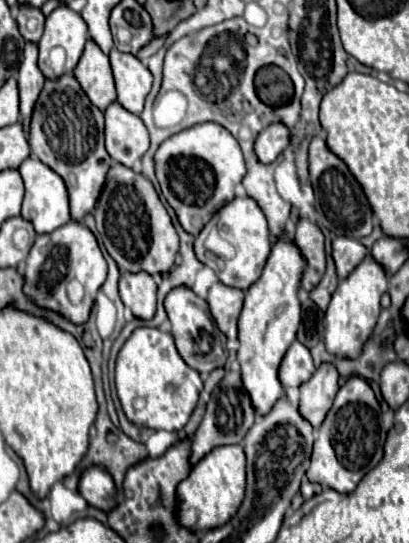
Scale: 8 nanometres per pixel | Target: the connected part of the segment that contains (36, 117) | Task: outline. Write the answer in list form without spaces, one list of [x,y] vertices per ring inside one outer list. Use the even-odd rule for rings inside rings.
[[[63,75],[57,81],[45,81],[31,117],[29,131],[31,153],[51,167],[69,191],[71,219],[81,221],[93,211],[111,165],[111,157],[103,143],[103,113],[83,95],[73,75]]]

